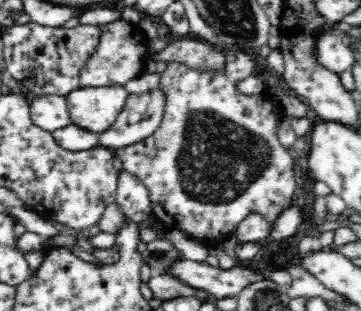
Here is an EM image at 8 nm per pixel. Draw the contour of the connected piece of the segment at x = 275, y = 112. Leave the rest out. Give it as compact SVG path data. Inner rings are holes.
M229 47L225 51L224 58L226 58L224 66L216 68L216 70L213 68L212 70L202 70L201 68L192 68L183 62L169 62L166 70L160 74L159 84L156 88L157 92L161 92L161 96L164 98L164 112L161 113L160 124L157 125L156 130L150 136L144 137L144 140L136 141L136 144L130 144L130 146L113 151L113 156L116 155L116 158L122 162L122 170L124 170L125 174L132 175L132 178L142 183L148 189L152 216L160 222L163 228L167 230L170 228L178 229L189 238L194 238L194 240L200 241L208 247L216 246L217 243L222 244L224 239L230 235L230 232L235 232L236 227L248 215L260 215L261 218L266 219L266 222L270 224L270 228L275 227L279 216L292 206L292 198L294 198L294 192L297 190L294 158L282 146L282 143L276 136L276 124L278 124L281 114L280 108L278 108L278 105L270 102L270 99L265 94L246 96L240 93L238 89L238 82L252 76L252 72L257 68L254 54L246 50Z

